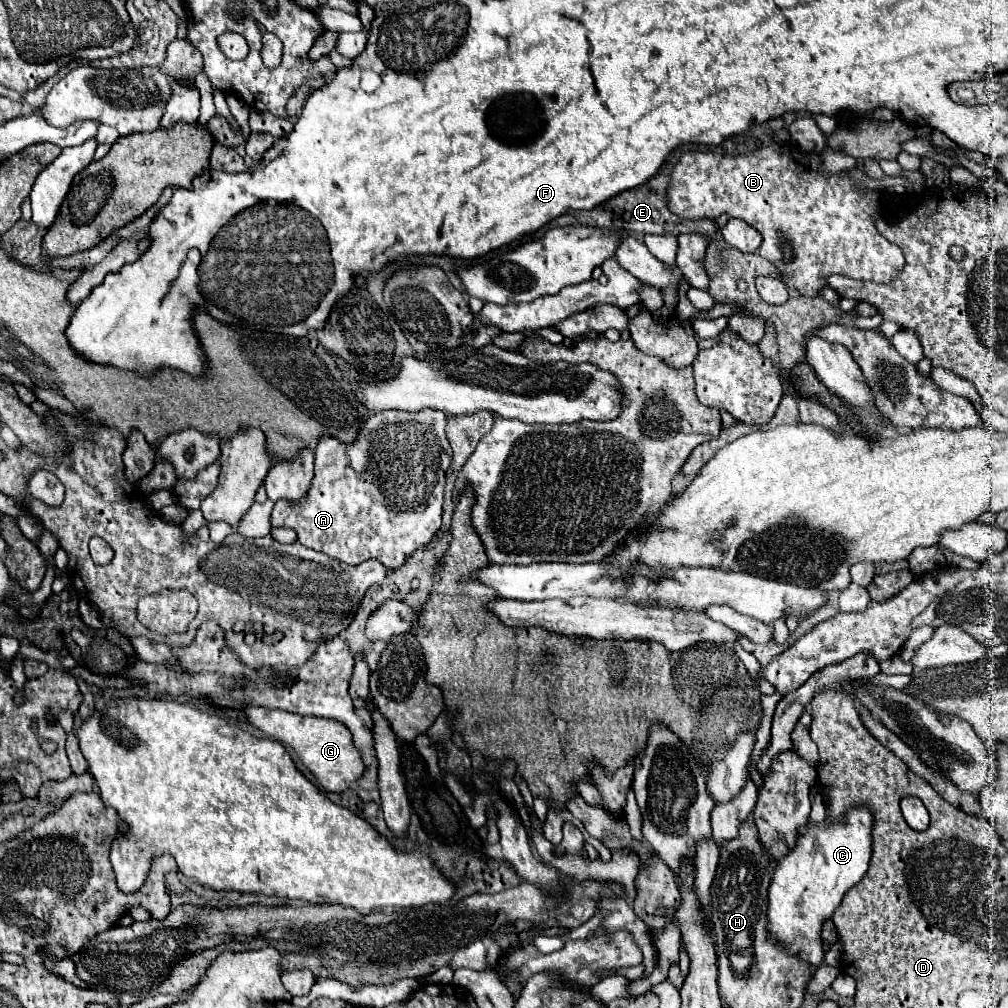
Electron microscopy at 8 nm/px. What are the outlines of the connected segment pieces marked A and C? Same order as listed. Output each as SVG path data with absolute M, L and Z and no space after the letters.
M435 409L417 413L379 411L367 419L351 445L343 445L333 437L323 437L315 449L315 477L307 499L299 505L277 501L271 513L271 525L293 529L299 543L345 561L347 565L357 565L375 557L387 569L401 567L417 549L431 543L441 527L445 471L451 465L451 447L445 437L447 419L447 413Z
M857 807L843 815L841 823L807 827L797 839L795 849L777 865L775 877L769 885L767 907L767 933L777 941L787 955L819 967L823 963L821 929L839 907L843 895L857 885L869 865L871 857L871 813Z

